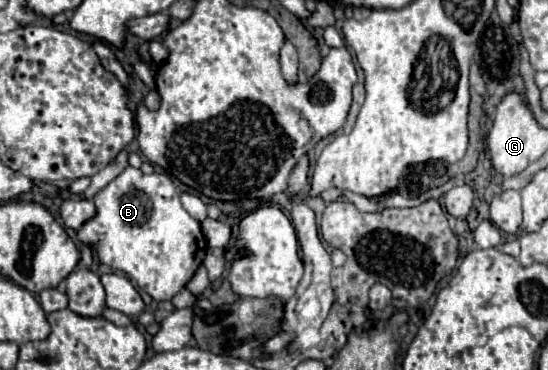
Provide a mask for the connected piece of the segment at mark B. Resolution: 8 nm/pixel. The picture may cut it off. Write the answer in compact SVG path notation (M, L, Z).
M128 166L94 196L96 216L80 230L78 240L96 250L102 264L122 270L156 302L172 300L194 276L206 256L200 222L180 204L180 194L168 174L144 174Z

